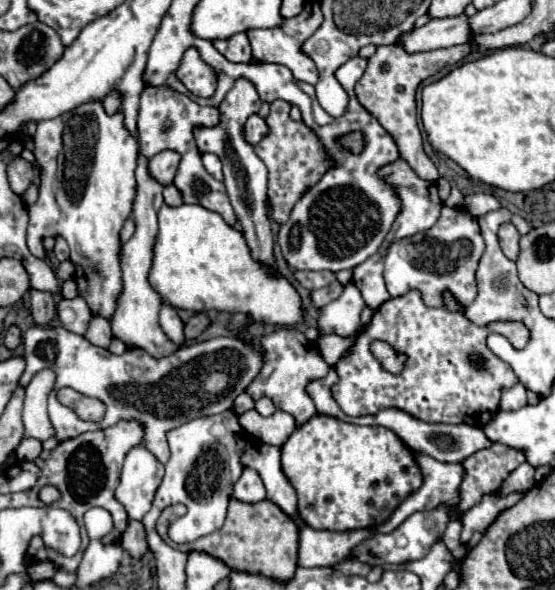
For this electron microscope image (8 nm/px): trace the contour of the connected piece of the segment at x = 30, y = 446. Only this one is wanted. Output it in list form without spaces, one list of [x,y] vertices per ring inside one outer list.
[[[22,439],[16,449],[18,461],[34,461],[42,453],[42,443],[38,439]]]

